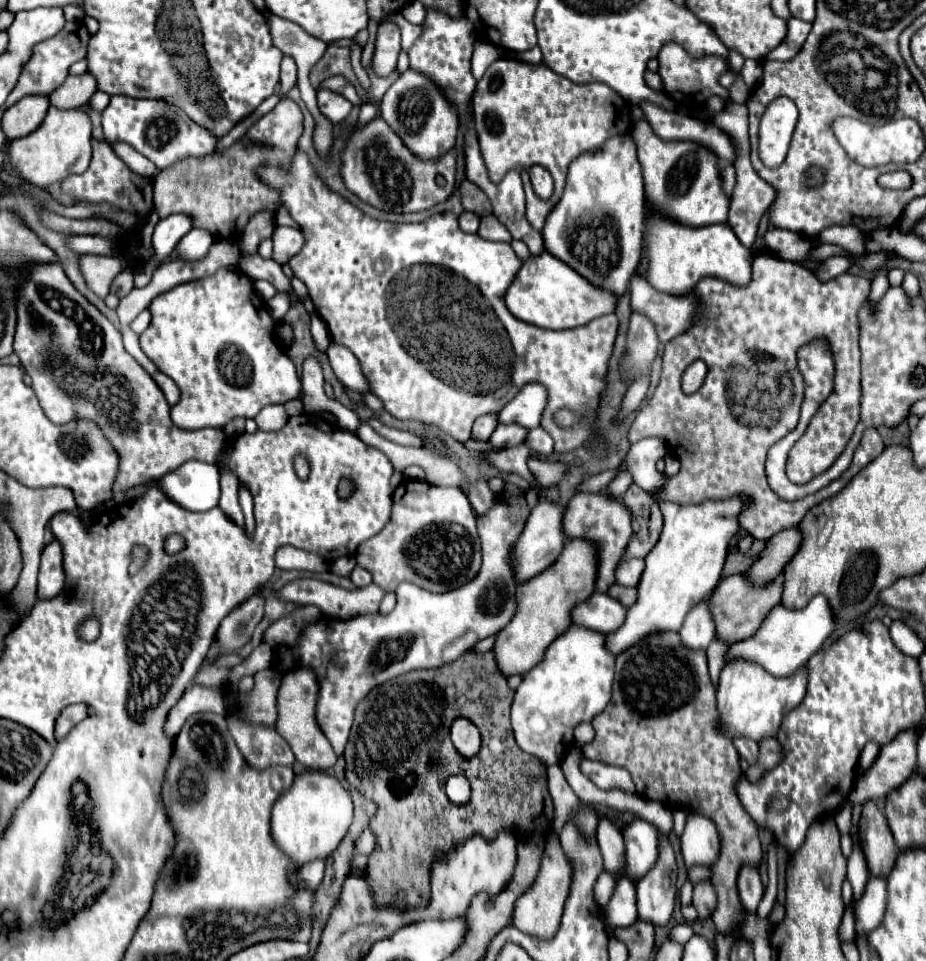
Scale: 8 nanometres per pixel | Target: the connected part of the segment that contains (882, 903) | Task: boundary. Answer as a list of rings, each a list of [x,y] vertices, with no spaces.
[[[869,877],[861,899],[855,905],[855,931],[857,935],[873,931],[887,907],[887,877]]]

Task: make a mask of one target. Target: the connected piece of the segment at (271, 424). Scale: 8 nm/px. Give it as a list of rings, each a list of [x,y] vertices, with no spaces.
[[[283,404],[265,407],[259,411],[257,417],[260,417],[260,430],[268,432],[281,429],[287,423],[287,419],[289,419]]]

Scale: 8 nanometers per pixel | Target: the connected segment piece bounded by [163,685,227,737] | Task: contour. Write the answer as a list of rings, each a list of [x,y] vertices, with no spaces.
[[[189,685],[185,689],[185,693],[181,695],[181,699],[167,713],[167,721],[163,725],[165,735],[175,737],[181,731],[185,719],[195,713],[201,713],[201,711],[211,711],[211,713],[219,713],[219,715],[227,713],[225,697],[219,687]]]

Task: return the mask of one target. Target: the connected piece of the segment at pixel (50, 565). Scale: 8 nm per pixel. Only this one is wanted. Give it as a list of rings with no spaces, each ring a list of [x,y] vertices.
[[[54,540],[43,549],[43,555],[41,555],[37,597],[51,599],[63,589],[63,585],[65,585],[65,575],[63,575],[62,547],[58,541]]]

